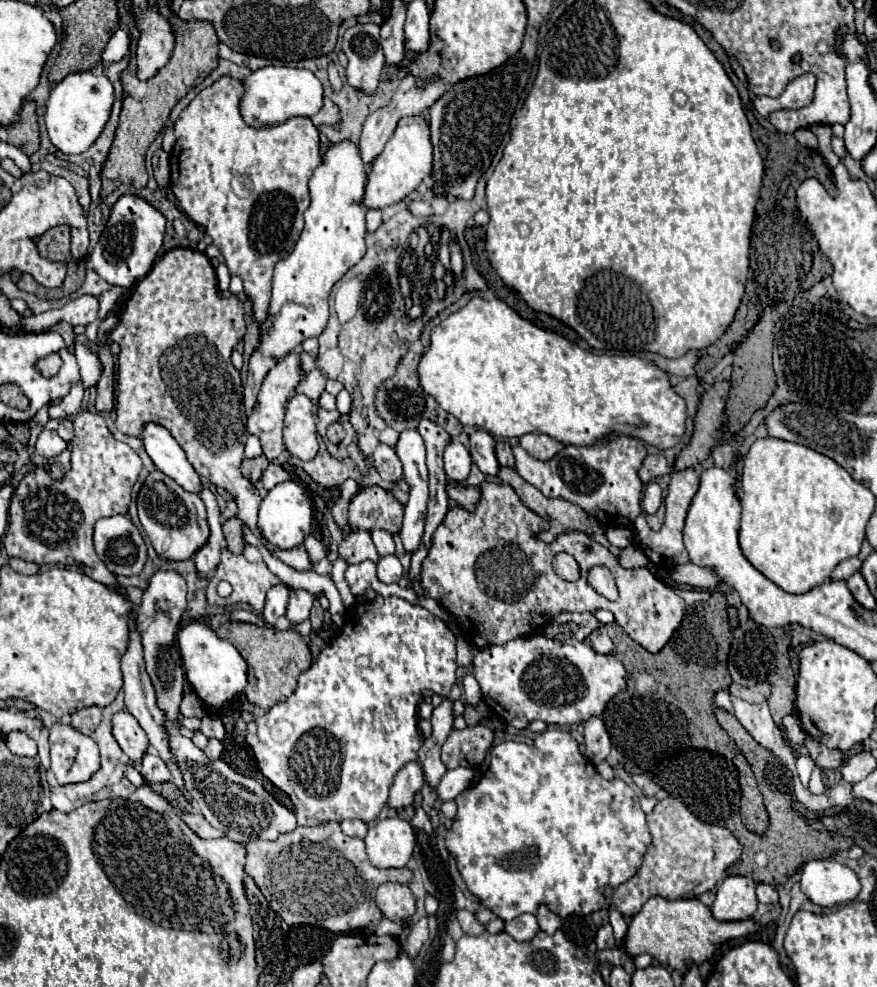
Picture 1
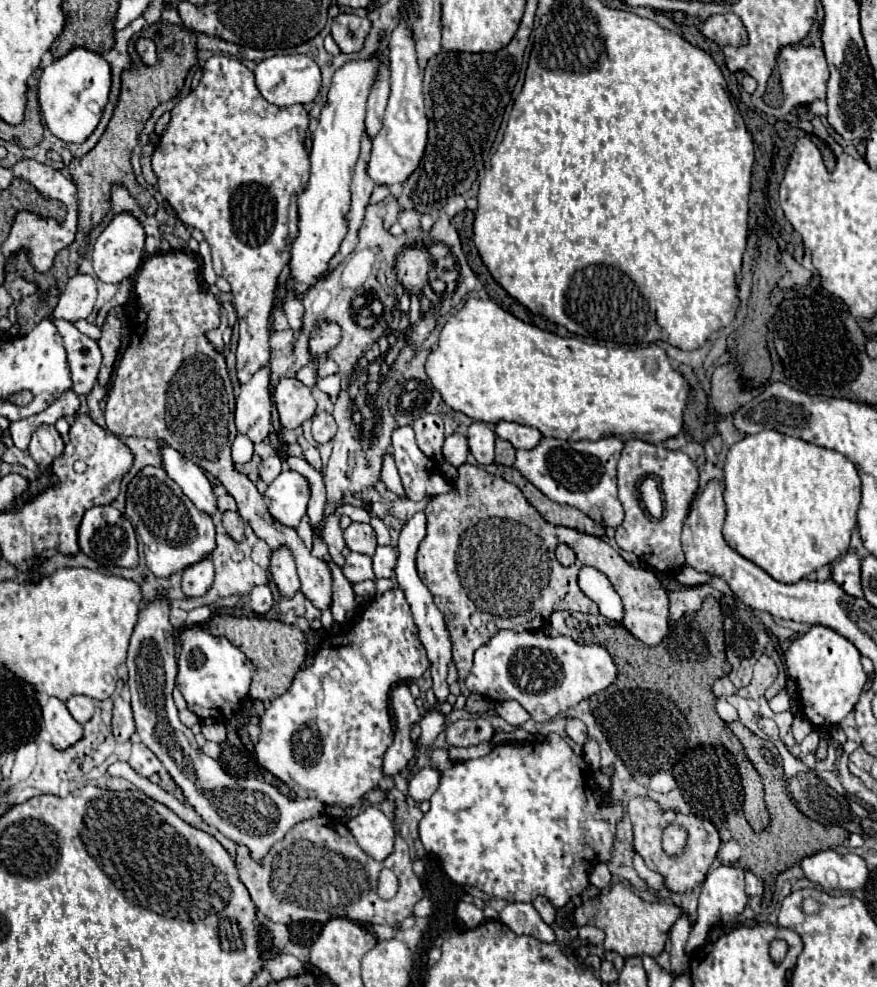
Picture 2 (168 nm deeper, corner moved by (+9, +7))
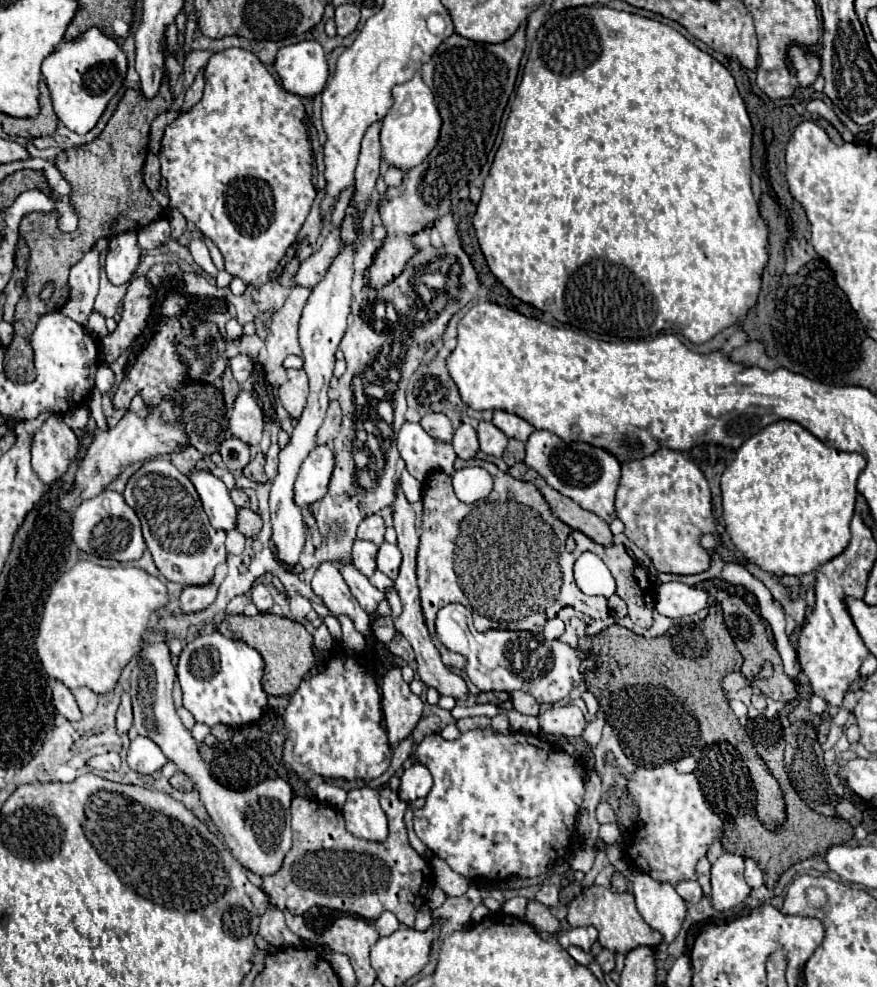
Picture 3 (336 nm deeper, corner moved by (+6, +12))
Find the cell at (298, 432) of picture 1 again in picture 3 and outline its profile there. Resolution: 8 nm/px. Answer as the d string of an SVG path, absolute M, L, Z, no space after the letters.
M287 370L287 380L279 388L279 396L285 410L293 418L299 418L303 414L303 408L307 404L307 394L309 394L307 374L303 370Z

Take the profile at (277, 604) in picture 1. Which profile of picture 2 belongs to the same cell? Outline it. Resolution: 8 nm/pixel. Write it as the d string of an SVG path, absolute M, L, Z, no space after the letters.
M258 585L256 589L250 591L250 607L258 613L258 615L264 615L272 609L274 605L274 599L272 599L272 591L268 585Z

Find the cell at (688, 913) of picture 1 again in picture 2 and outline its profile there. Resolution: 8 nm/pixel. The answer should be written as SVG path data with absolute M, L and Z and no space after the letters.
M616 883L610 891L582 903L576 911L574 911L574 919L576 925L594 925L598 929L602 929L606 933L604 939L604 947L608 951L616 951L620 953L624 959L626 957L636 957L636 955L650 955L650 957L658 957L664 951L668 933L672 929L672 925L688 913L676 905L676 903L650 903L644 901L642 897L638 897L636 893L632 893L630 889L626 889L622 883Z

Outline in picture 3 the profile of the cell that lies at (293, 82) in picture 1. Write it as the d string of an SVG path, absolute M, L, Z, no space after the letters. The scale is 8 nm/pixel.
M317 40L289 44L277 52L275 70L287 92L297 96L319 94L329 78L327 58Z

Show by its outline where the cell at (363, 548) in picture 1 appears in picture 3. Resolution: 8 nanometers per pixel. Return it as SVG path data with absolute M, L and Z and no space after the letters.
M373 514L373 516L367 516L361 524L359 524L359 530L357 530L357 538L361 540L369 540L377 546L381 546L385 540L383 540L383 534L385 534L385 524L383 524L383 518L379 514Z

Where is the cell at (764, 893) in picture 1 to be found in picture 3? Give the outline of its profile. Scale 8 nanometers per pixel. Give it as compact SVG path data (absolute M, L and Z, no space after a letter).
M745 858L745 882L747 882L751 888L763 886L763 872L761 872L761 868L757 866L757 862L751 860L751 858Z

